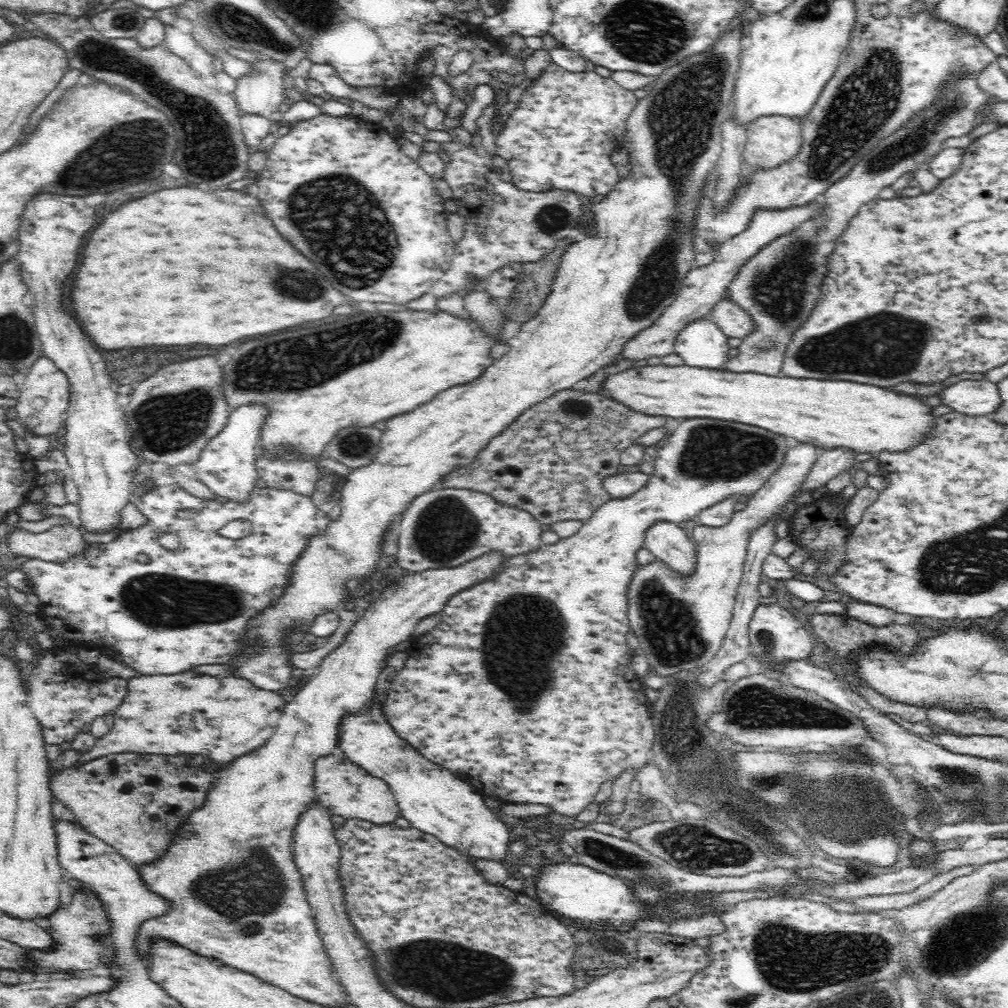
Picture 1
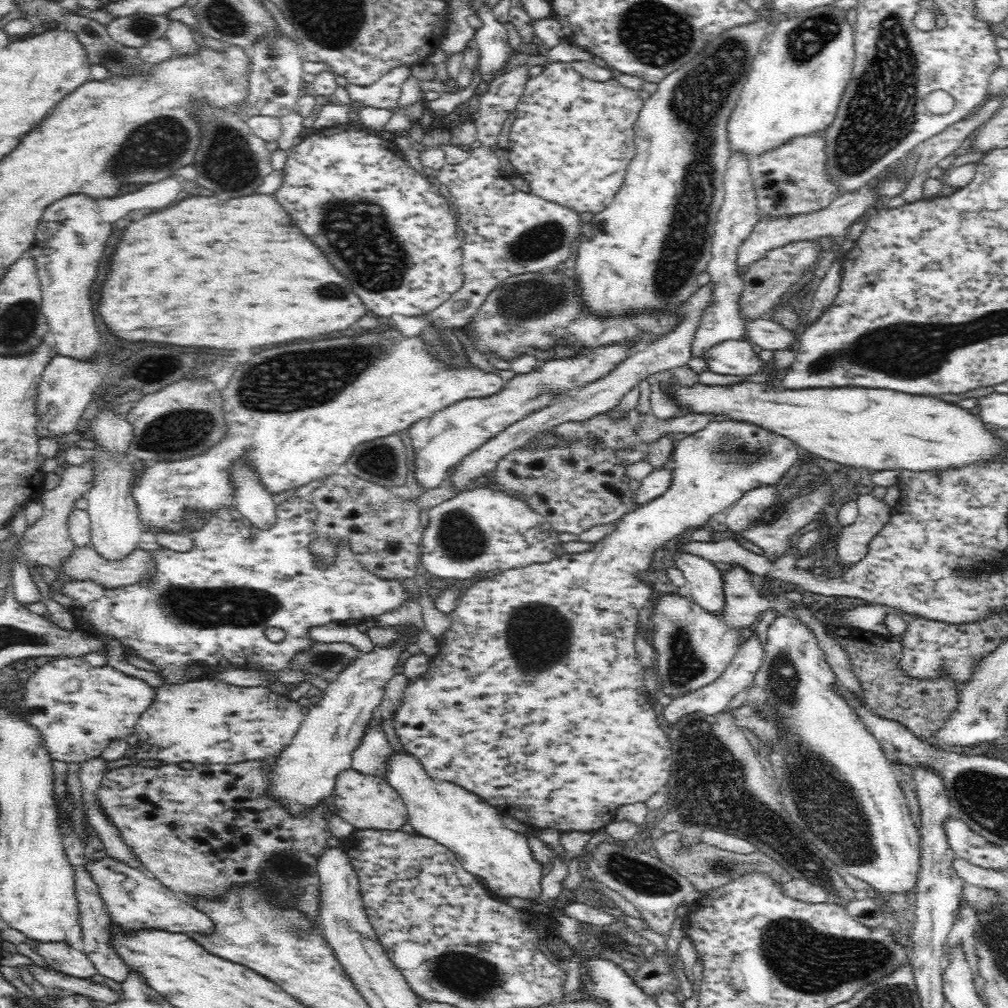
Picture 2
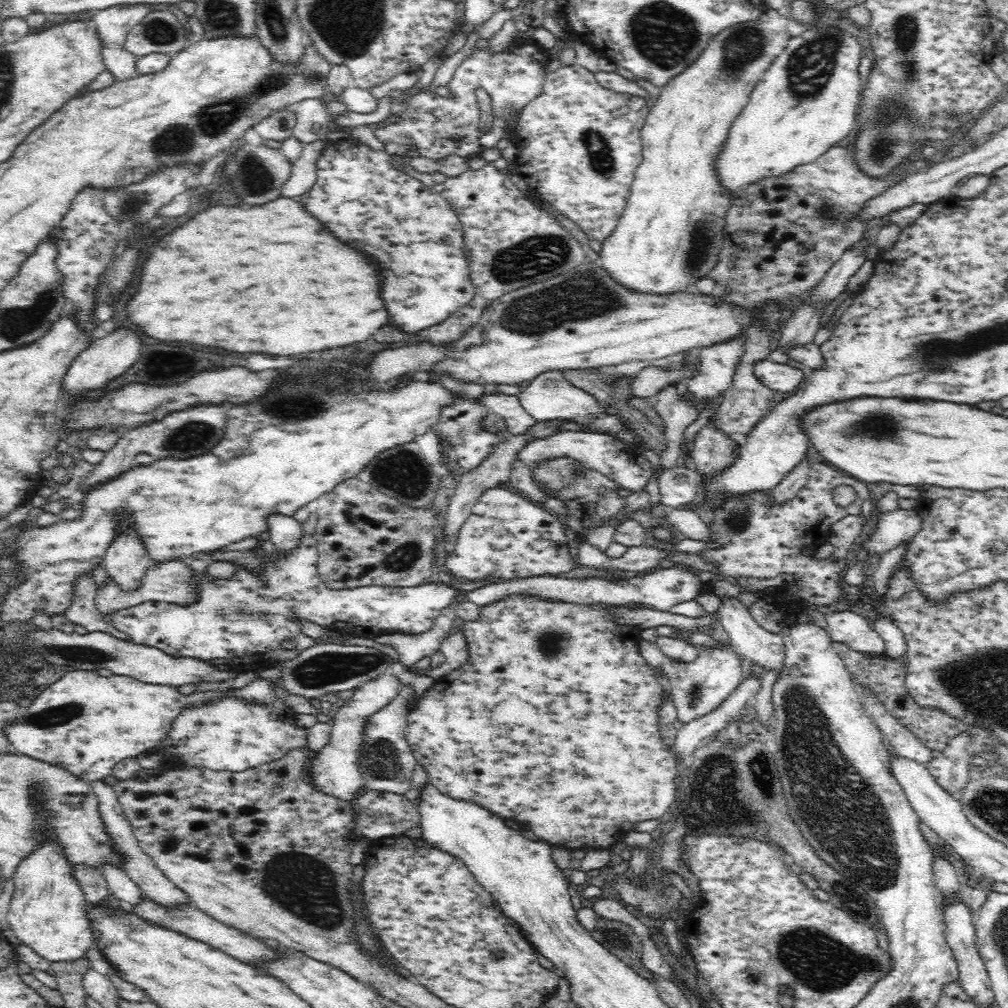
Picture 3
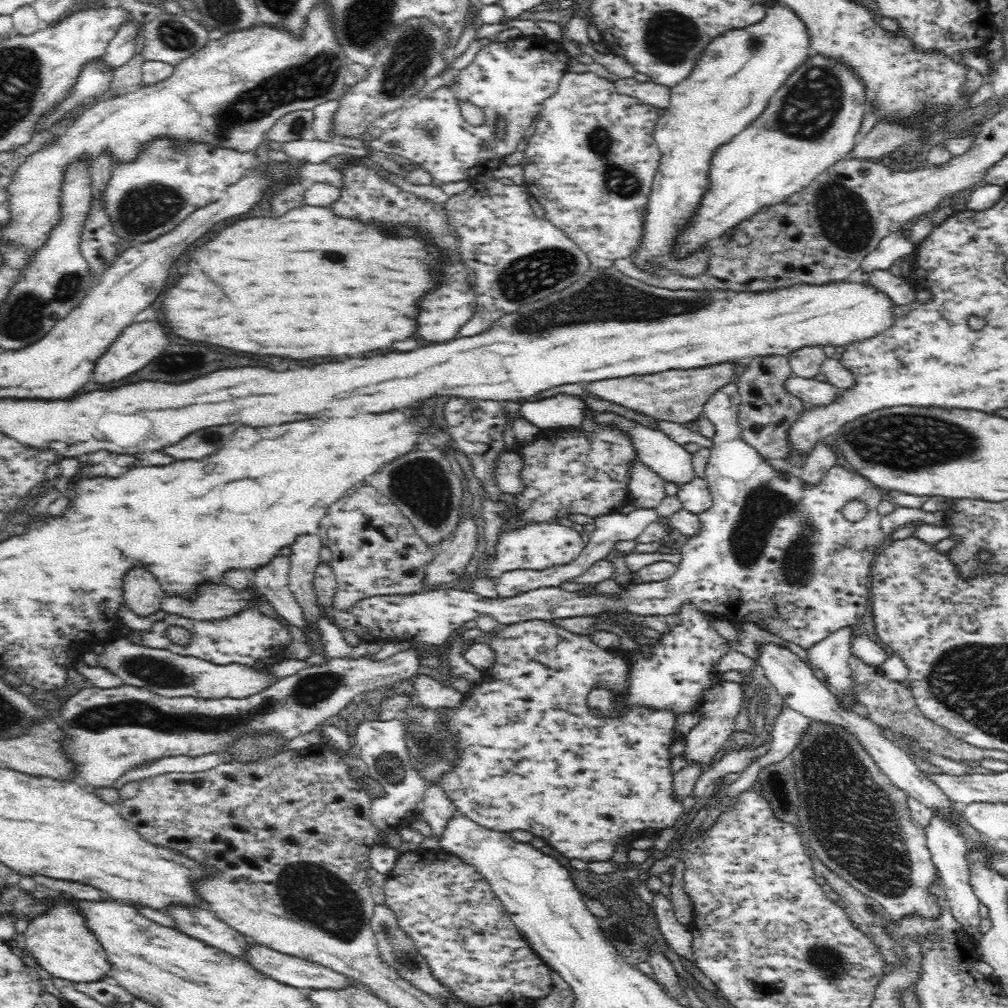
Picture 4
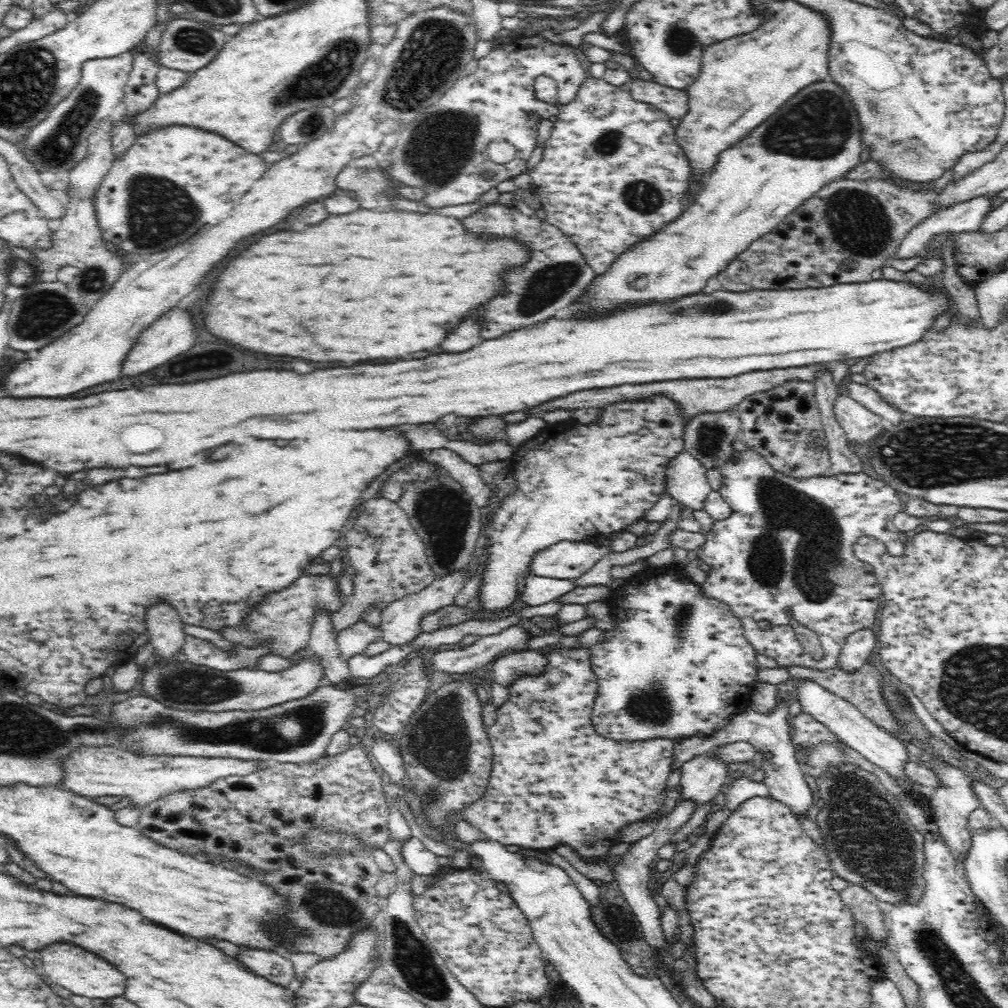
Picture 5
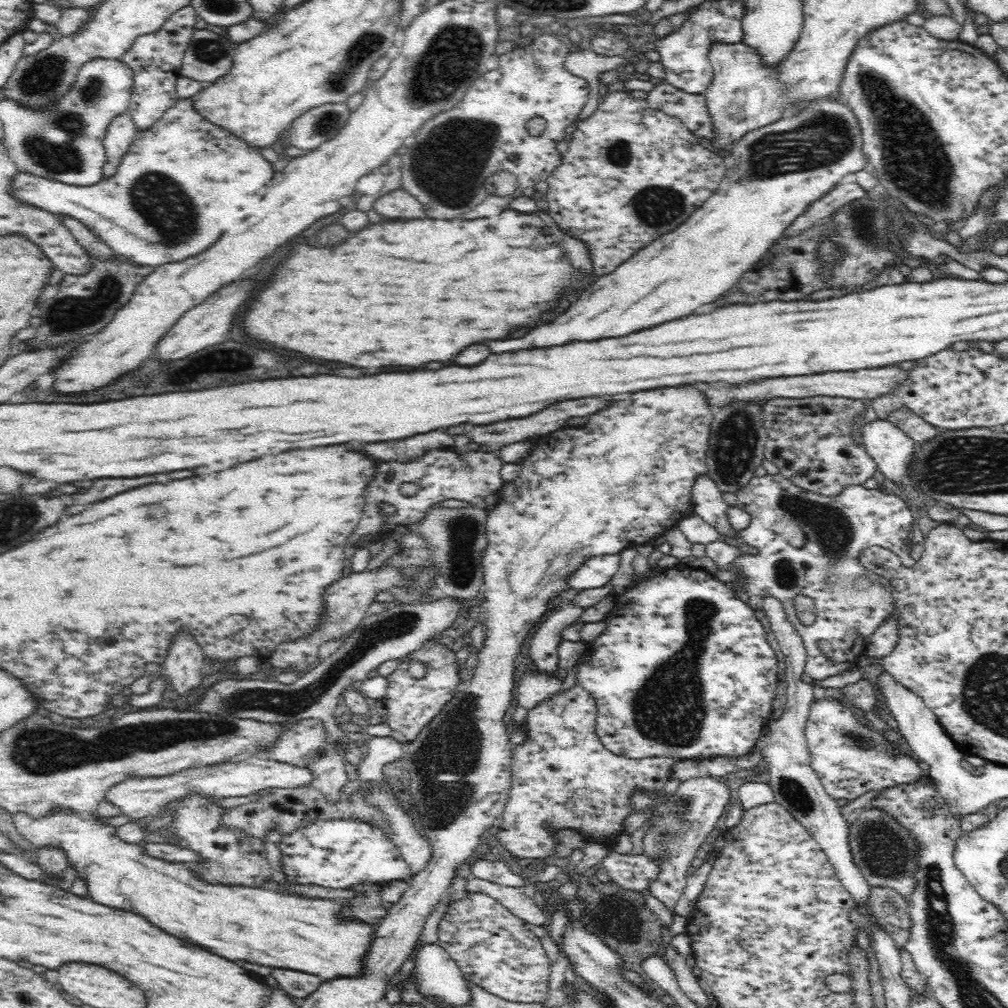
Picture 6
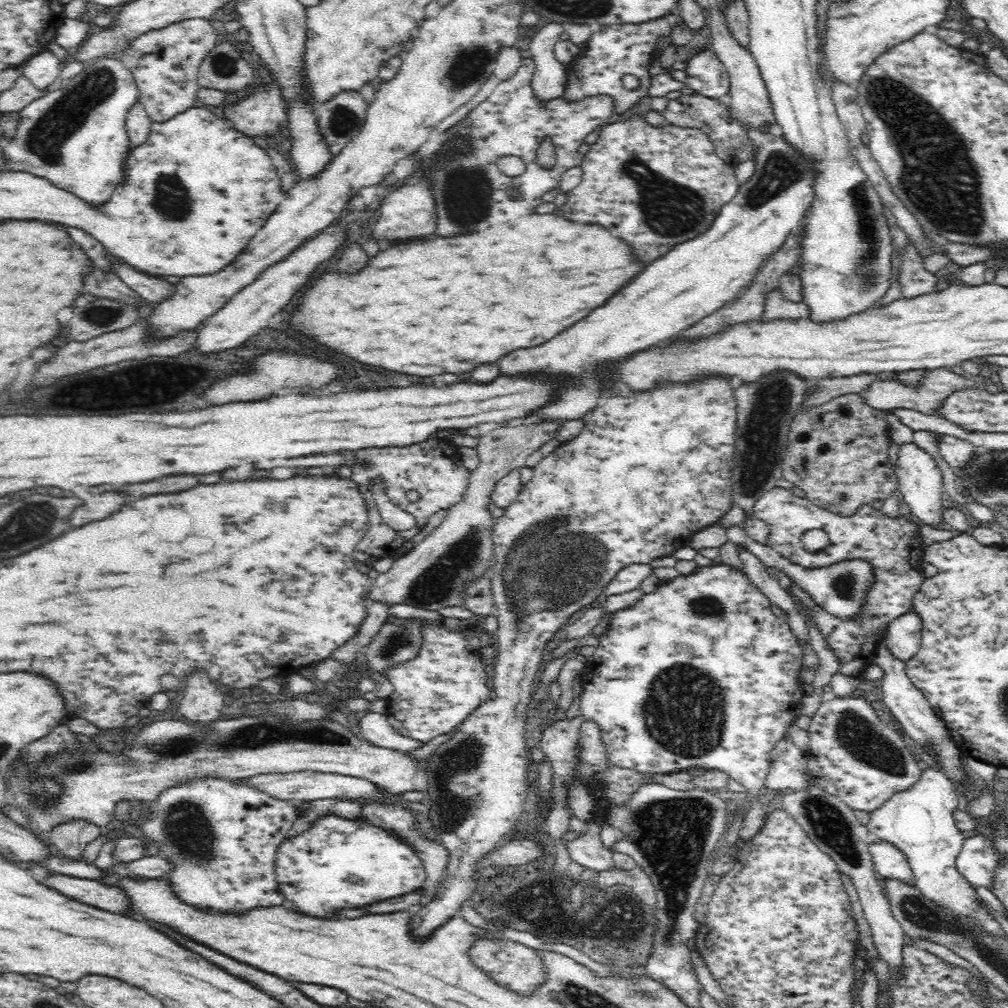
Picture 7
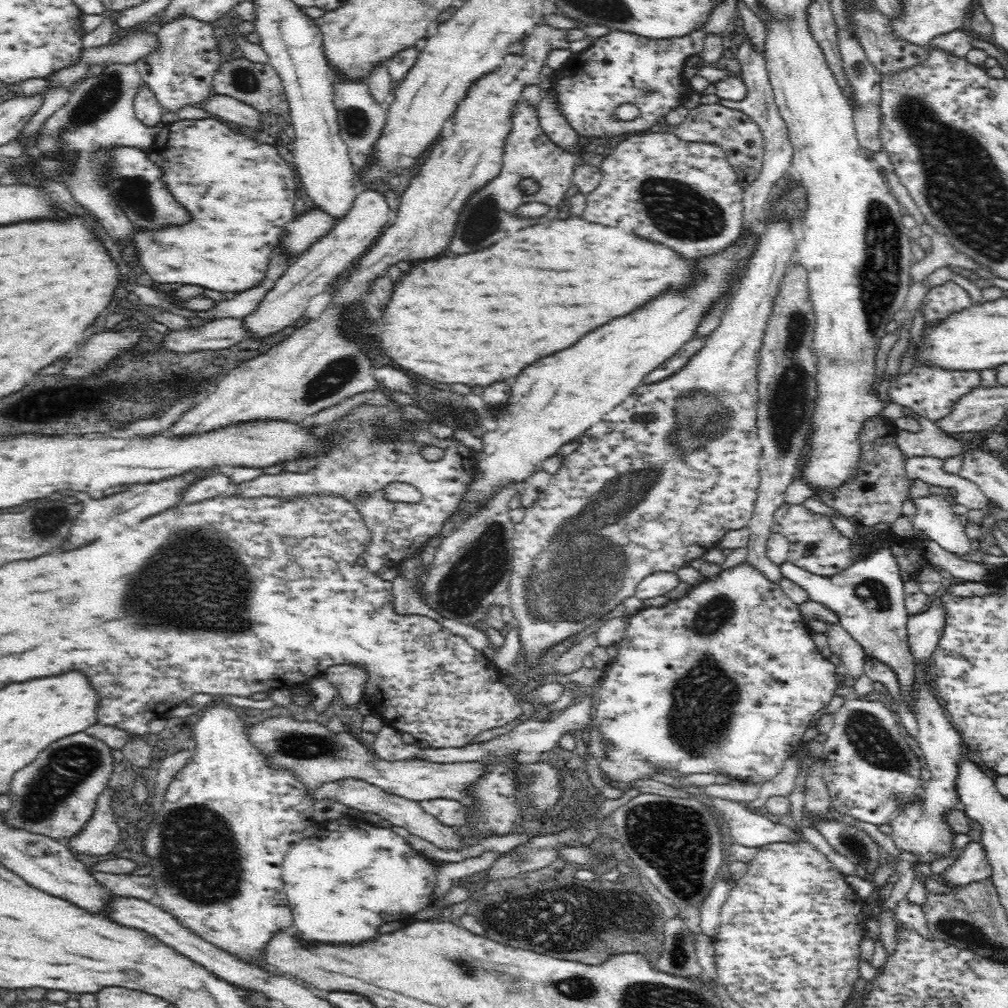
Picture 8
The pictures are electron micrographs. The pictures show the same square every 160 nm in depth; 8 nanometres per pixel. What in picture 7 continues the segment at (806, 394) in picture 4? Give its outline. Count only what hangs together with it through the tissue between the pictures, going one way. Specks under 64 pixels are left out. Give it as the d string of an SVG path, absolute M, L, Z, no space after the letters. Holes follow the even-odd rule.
M904 442L898 444L898 454L896 458L888 460L893 473L897 478L897 488L903 496L904 504L910 506L913 514L922 522L934 528L942 526L942 475L934 461L934 458L914 442Z

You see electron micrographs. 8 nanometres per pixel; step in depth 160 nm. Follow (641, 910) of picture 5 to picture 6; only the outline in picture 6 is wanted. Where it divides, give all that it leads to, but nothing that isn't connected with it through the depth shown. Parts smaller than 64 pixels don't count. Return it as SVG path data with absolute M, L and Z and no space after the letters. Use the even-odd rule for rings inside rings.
M610 852L600 863L610 875L612 883L632 892L643 893L654 882L660 870L657 858L644 854Z

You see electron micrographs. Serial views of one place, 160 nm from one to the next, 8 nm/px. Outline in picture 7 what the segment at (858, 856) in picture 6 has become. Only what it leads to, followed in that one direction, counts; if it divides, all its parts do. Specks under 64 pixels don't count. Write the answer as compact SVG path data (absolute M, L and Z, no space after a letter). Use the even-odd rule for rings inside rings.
M873 838L867 844L873 869L884 880L898 881L913 886L914 875L908 858L893 842Z

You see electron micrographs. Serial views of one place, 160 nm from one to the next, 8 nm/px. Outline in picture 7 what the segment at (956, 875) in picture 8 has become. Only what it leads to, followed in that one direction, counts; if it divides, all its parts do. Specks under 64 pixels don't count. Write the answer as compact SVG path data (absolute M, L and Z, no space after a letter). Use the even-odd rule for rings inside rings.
M975 834L964 839L956 858L956 867L972 885L982 886L992 891L994 872L1005 862L1005 856L997 848L994 836Z

